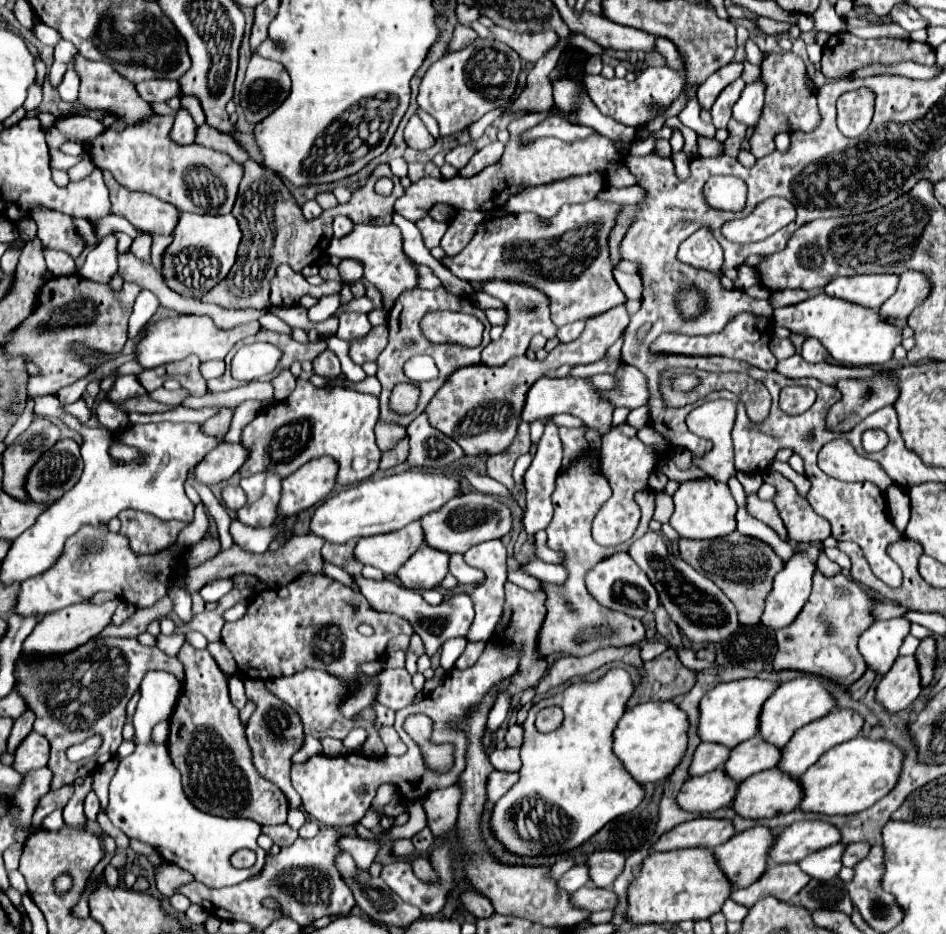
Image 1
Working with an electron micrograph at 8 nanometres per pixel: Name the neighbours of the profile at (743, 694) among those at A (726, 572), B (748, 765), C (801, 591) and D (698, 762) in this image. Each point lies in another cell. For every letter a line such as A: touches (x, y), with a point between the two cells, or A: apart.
A: apart
B: touches (744, 741)
C: apart
D: touches (716, 743)

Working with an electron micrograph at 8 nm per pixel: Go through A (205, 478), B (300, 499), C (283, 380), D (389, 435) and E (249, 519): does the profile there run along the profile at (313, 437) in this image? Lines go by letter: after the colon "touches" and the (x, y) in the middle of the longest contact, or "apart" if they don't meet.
A: touches (246, 456)
B: touches (315, 458)
C: touches (288, 393)
D: touches (375, 437)
E: touches (264, 472)

